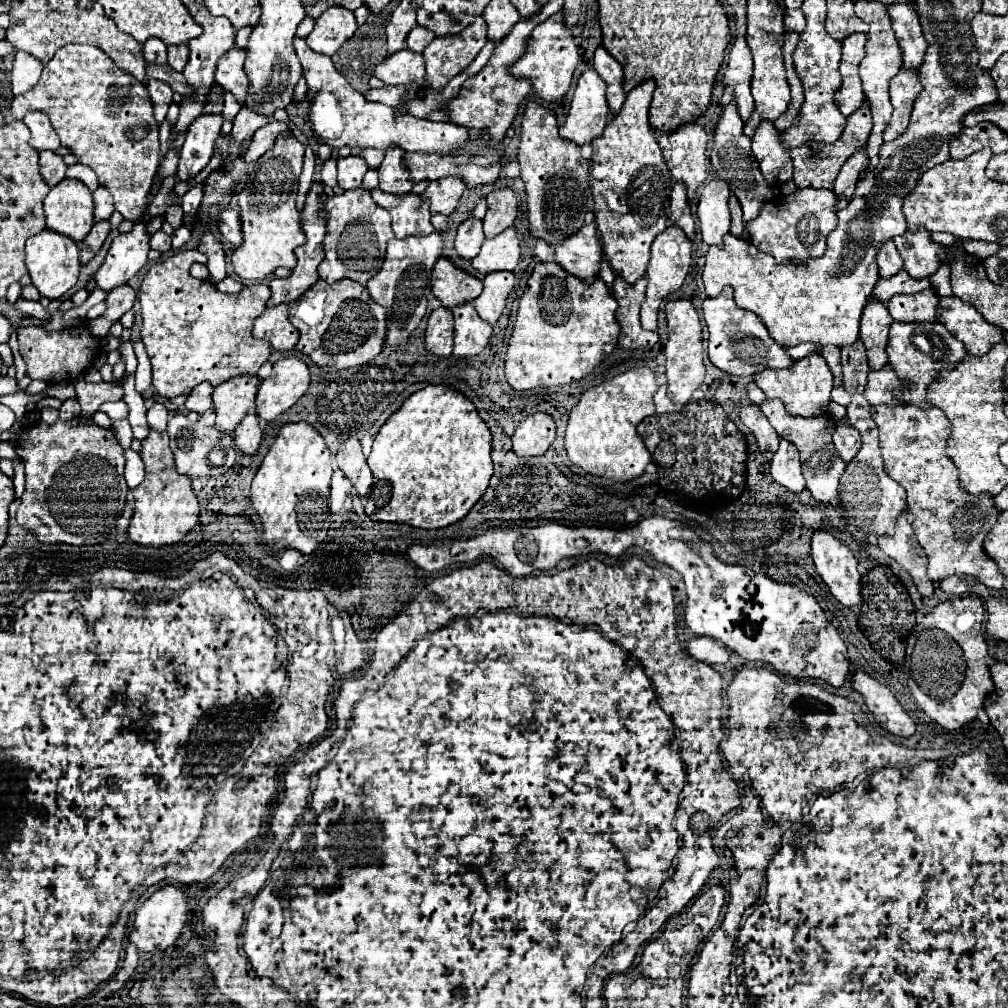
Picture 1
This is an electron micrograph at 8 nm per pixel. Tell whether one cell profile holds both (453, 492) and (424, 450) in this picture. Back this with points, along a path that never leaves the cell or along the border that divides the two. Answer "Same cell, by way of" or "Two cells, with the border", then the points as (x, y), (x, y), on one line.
Same cell, by way of (447, 484)

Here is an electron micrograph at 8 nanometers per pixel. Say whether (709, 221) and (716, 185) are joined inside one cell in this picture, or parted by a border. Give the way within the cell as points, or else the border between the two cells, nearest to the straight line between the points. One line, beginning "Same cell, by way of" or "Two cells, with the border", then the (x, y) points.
Same cell, by way of (713, 203)

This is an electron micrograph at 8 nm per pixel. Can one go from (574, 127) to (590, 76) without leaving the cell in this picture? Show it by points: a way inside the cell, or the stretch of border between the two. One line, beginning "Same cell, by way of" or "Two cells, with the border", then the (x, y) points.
Same cell, by way of (593, 110)

